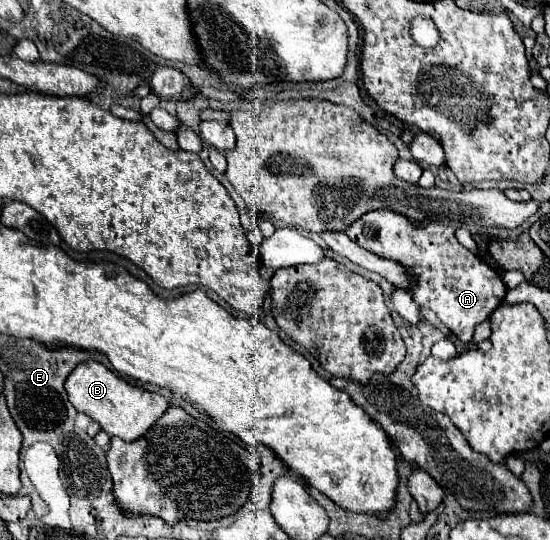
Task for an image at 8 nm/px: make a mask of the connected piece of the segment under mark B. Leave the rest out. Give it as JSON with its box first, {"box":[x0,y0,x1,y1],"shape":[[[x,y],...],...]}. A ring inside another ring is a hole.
{"box":[65,360,169,442],"shape":[[[95,360],[77,364],[75,370],[69,374],[69,378],[65,380],[65,390],[69,394],[69,402],[75,406],[77,412],[91,416],[95,422],[99,422],[101,430],[125,442],[141,438],[169,408],[167,398],[163,398],[161,394],[129,384],[127,380],[119,378],[115,372],[111,372],[109,368],[105,368]]]}

